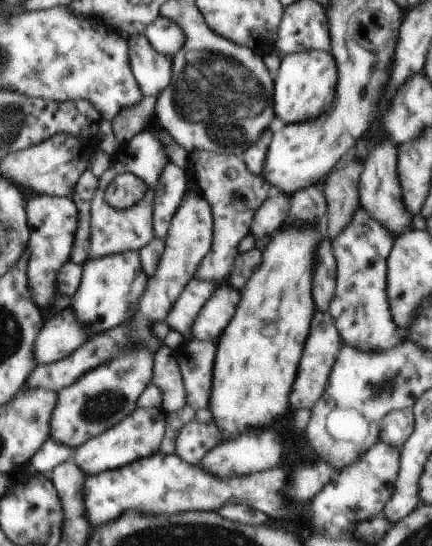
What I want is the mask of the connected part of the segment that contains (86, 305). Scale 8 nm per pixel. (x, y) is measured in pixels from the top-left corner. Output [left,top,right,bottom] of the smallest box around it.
[70,251,147,335]

